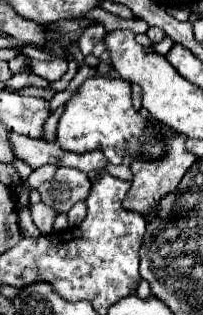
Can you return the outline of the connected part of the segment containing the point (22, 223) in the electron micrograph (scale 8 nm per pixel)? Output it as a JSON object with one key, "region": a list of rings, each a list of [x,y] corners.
{"region":[[[29,206],[19,212],[19,227],[25,236],[37,239],[41,234],[35,229]]]}

